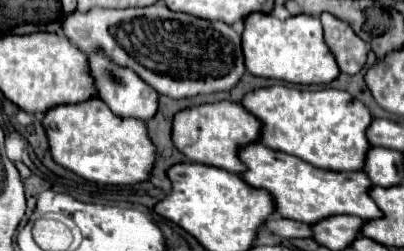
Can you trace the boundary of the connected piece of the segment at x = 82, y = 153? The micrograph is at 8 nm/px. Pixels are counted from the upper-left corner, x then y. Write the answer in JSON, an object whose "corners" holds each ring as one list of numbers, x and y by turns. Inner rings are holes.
{"corners":[[99,98,51,108,43,118,43,126,49,136,53,160,89,182,125,186,147,182,151,178,157,148,147,134,145,122,113,114]]}

